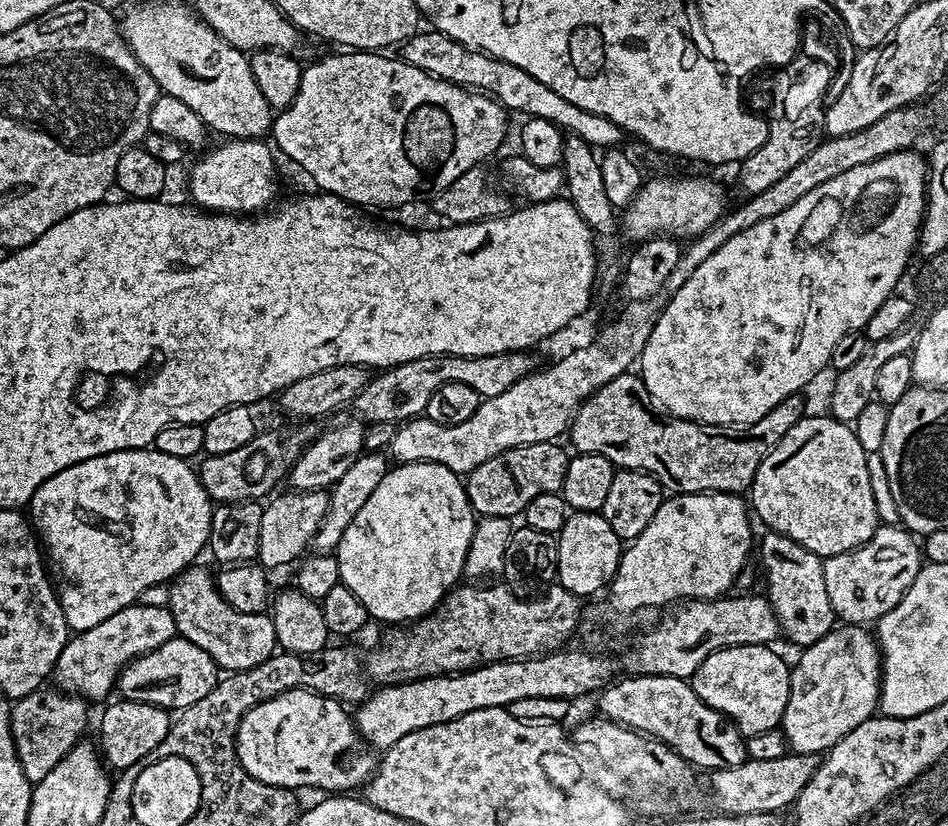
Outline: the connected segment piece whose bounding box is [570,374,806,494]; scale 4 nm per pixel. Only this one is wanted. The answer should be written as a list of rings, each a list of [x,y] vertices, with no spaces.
[[[636,374],[607,382],[577,409],[570,437],[577,453],[598,454],[617,469],[646,472],[672,494],[734,492],[744,494],[762,466],[762,458],[805,415],[803,395],[786,398],[758,422],[747,426],[699,424],[661,410]]]

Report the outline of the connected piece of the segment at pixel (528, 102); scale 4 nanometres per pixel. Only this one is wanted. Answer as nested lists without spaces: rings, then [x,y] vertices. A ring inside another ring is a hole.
[[[418,30],[402,45],[402,58],[410,66],[422,70],[428,76],[437,76],[456,84],[460,88],[470,88],[485,93],[493,100],[499,100],[509,113],[525,112],[528,118],[542,118],[565,130],[569,135],[582,138],[594,150],[607,150],[623,145],[626,134],[610,118],[602,118],[602,114],[590,114],[590,110],[582,110],[582,106],[574,106],[574,102],[566,102],[562,94],[554,94],[550,86],[538,82],[526,70],[514,66],[505,60],[488,56],[482,51],[468,48],[465,44],[454,42],[446,34],[435,30]]]

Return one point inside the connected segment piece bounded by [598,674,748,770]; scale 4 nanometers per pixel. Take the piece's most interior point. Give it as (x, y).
(667, 708)

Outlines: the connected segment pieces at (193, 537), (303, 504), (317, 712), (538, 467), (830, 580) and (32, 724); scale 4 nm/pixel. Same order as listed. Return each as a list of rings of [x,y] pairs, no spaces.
[[[152,446],[128,448],[124,452],[111,452],[94,458],[86,458],[74,466],[66,466],[66,470],[58,470],[58,474],[54,474],[54,478],[50,478],[46,482],[42,482],[42,486],[38,486],[38,490],[32,495],[30,501],[31,508],[30,520],[38,533],[39,543],[46,549],[46,556],[51,567],[56,567],[56,574],[54,570],[55,590],[59,595],[66,622],[73,633],[85,632],[94,626],[98,626],[98,622],[106,622],[106,618],[110,618],[110,614],[118,614],[118,610],[137,603],[142,590],[146,590],[147,587],[155,584],[171,581],[179,576],[185,568],[195,561],[192,559],[200,551],[202,553],[205,551],[210,534],[210,518],[214,514],[214,502],[206,494],[197,469],[189,461],[179,460],[170,454],[162,454]]]
[[[281,491],[279,494],[273,495],[263,505],[263,507],[265,506],[264,513],[258,517],[260,526],[258,530],[258,560],[268,570],[284,568],[291,560],[293,562],[299,561],[305,555],[312,535],[320,529],[320,523],[326,514],[326,506],[328,505],[327,491],[287,491]]]
[[[308,688],[286,690],[250,709],[237,728],[236,752],[245,771],[262,783],[293,790],[321,788],[324,794],[348,794],[363,789],[378,763],[377,753],[356,731],[349,709],[334,697],[321,696]]]
[[[547,440],[546,442],[511,448],[494,458],[490,458],[487,462],[482,462],[482,466],[478,466],[473,472],[467,473],[466,487],[468,490],[468,500],[472,503],[472,511],[480,518],[486,516],[516,518],[523,513],[526,506],[530,506],[530,502],[534,502],[534,498],[538,498],[538,494],[560,492],[564,487],[566,466],[570,456],[569,453],[564,453],[558,445],[559,443]]]
[[[903,526],[895,527],[877,527],[876,533],[862,547],[842,554],[834,554],[824,560],[826,594],[830,598],[830,606],[845,625],[868,626],[873,622],[879,622],[887,612],[894,610],[894,606],[898,606],[898,602],[904,597],[914,578],[920,573],[922,548],[917,537]]]
[[[55,686],[38,687],[11,705],[10,730],[16,757],[22,766],[22,774],[26,774],[33,786],[42,782],[42,778],[46,778],[46,774],[50,774],[50,770],[70,754],[75,744],[81,743],[83,736],[80,735],[88,724],[87,707],[89,705],[81,697],[61,692]]]

